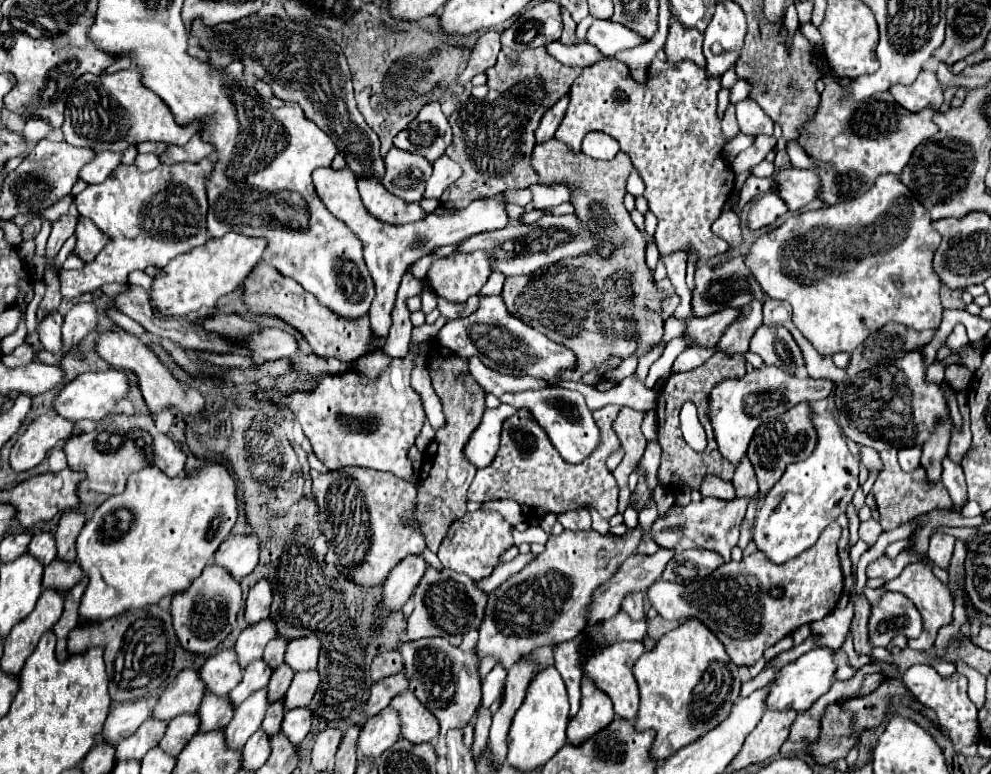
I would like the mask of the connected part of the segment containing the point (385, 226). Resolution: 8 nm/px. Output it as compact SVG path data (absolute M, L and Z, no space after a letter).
M332 167L330 169L316 169L312 173L312 183L316 187L316 195L326 205L326 209L334 217L344 221L364 243L364 261L366 261L366 267L368 267L368 271L374 279L374 285L376 285L376 297L374 297L372 307L370 307L370 323L372 323L374 333L378 337L386 337L390 331L390 325L392 325L390 313L394 309L400 279L416 259L420 259L422 255L426 255L434 247L462 243L464 239L468 239L472 235L502 229L508 225L508 213L506 213L508 203L506 203L502 193L492 195L488 199L486 197L474 199L468 207L464 207L456 213L446 213L446 215L434 215L432 213L418 223L392 225L392 223L384 223L384 221L376 219L374 215L370 215L366 211L366 207L362 207L362 201L360 201L358 189L356 189L356 175L348 167L338 169L338 171L334 171Z

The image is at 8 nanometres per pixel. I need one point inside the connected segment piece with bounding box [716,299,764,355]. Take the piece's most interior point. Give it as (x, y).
(734, 339)

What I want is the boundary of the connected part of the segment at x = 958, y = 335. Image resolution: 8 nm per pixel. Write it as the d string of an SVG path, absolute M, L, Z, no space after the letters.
M956 325L954 329L952 329L952 333L948 335L948 339L944 341L944 345L946 347L956 347L956 349L960 349L960 347L964 347L968 343L968 335L966 335L966 329L964 329L964 325Z

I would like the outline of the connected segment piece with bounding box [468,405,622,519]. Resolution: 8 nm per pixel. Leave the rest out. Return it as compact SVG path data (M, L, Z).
M606 405L606 407L594 411L594 421L600 429L600 445L590 455L590 459L582 461L580 465L564 463L564 459L558 455L554 445L546 439L546 433L542 431L542 427L538 427L538 423L534 423L534 419L530 419L530 413L516 411L512 417L506 419L506 423L502 423L500 449L498 449L494 461L486 469L478 469L474 481L468 489L468 499L470 501L480 501L480 503L496 501L496 499L512 499L520 505L522 515L526 519L542 519L546 513L560 515L564 511L590 509L590 507L596 509L602 515L602 519L610 519L612 515L618 513L618 485L616 485L614 475L610 475L610 471L606 469L606 457L620 445L618 437L612 431L612 421L620 413L620 409L622 409L622 405Z

